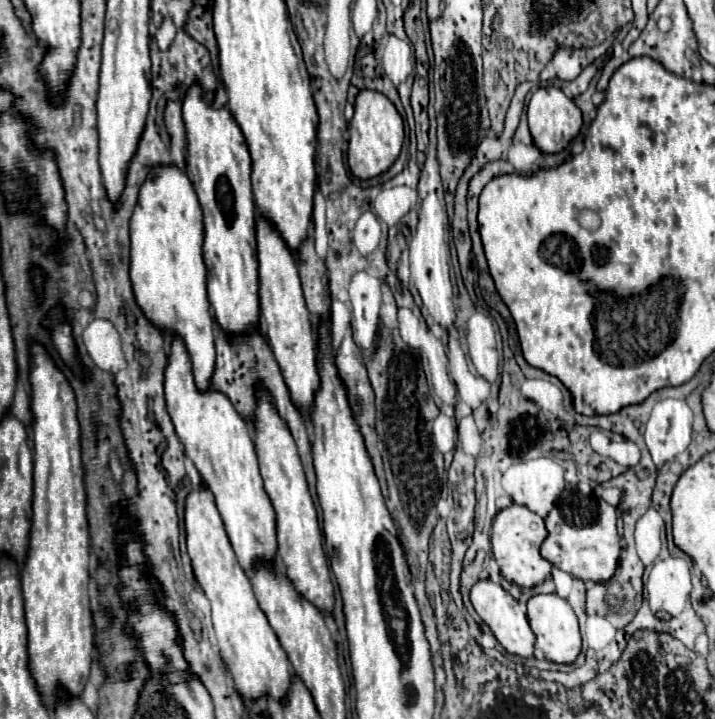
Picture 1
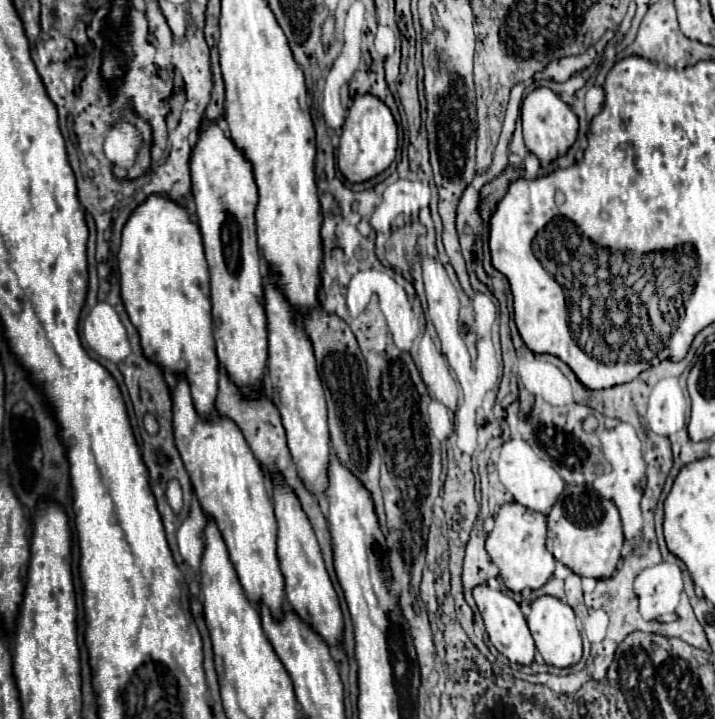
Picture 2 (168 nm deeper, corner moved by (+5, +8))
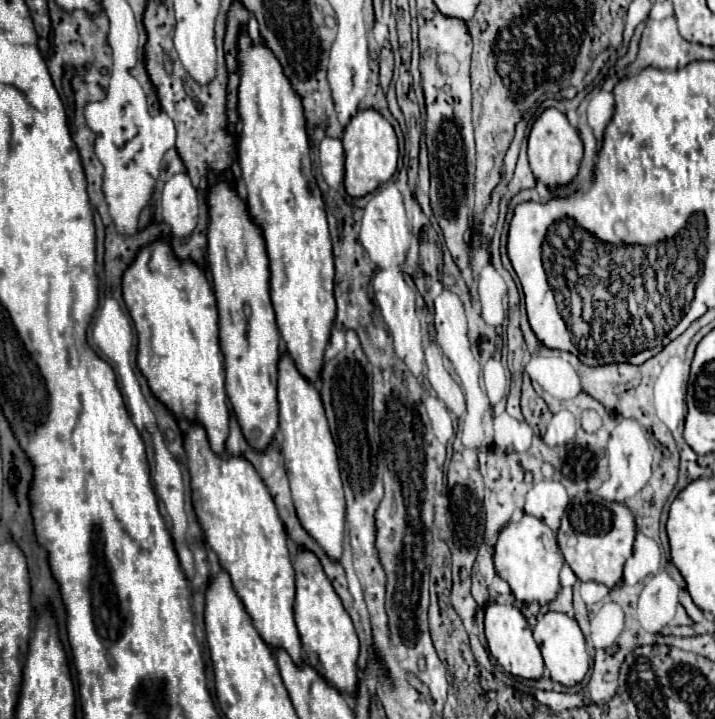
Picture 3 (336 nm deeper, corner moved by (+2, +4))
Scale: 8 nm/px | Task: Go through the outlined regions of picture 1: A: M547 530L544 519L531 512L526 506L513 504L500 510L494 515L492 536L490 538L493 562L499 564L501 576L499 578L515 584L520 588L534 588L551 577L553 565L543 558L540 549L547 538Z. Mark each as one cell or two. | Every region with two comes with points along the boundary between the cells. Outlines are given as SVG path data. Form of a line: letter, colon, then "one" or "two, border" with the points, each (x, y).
A: one

